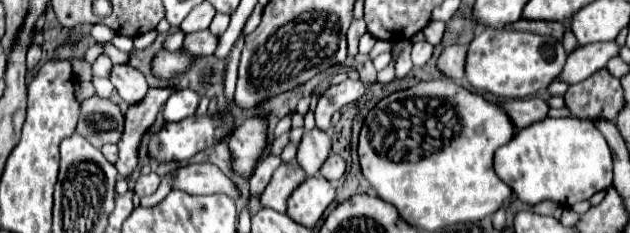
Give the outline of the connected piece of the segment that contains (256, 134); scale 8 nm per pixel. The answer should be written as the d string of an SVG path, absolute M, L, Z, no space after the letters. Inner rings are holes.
M265 115L247 117L229 137L231 167L237 175L249 179L267 147L267 127Z

